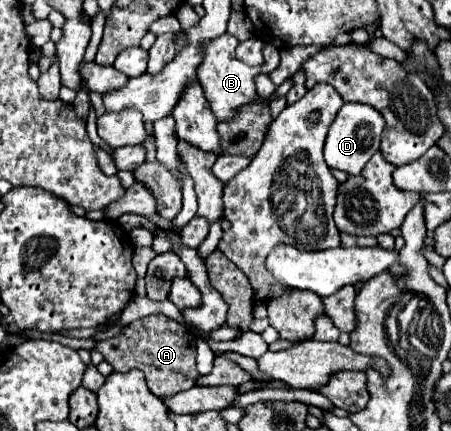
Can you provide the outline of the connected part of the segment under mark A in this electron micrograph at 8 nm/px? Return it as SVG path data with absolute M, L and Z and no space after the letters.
M153 314L135 320L129 326L125 326L121 334L97 342L93 350L101 352L103 358L117 372L141 368L145 372L149 390L157 398L165 398L181 390L189 390L191 386L195 386L195 380L199 376L199 372L195 372L195 338L183 324L167 318L165 314Z

